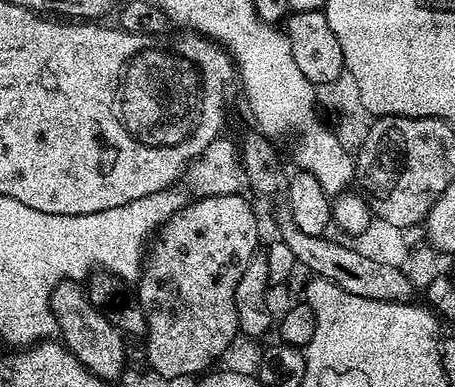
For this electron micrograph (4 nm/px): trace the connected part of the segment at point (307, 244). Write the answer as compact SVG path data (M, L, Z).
M282 206L282 209L275 214L274 220L278 223L277 235L288 246L288 250L292 250L295 261L301 267L303 264L310 271L309 275L311 277L324 278L328 282L340 286L340 290L348 290L348 294L356 294L360 298L387 300L388 302L404 304L413 297L410 295L415 295L416 289L412 281L409 281L395 267L364 258L359 251L351 248L349 243L337 244L336 241L330 240L331 238L326 236L304 234L304 230L300 230L296 226L296 222L292 222L289 207Z

